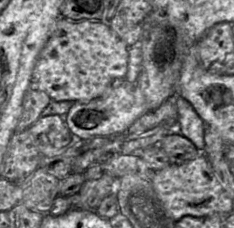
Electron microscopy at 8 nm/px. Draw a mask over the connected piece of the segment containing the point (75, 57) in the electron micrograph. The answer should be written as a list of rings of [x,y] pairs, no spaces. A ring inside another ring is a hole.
[[[60,16],[40,51],[32,71],[32,81],[46,92],[51,100],[89,102],[100,97],[115,80],[125,80],[129,47],[112,31],[104,20],[72,21]]]

